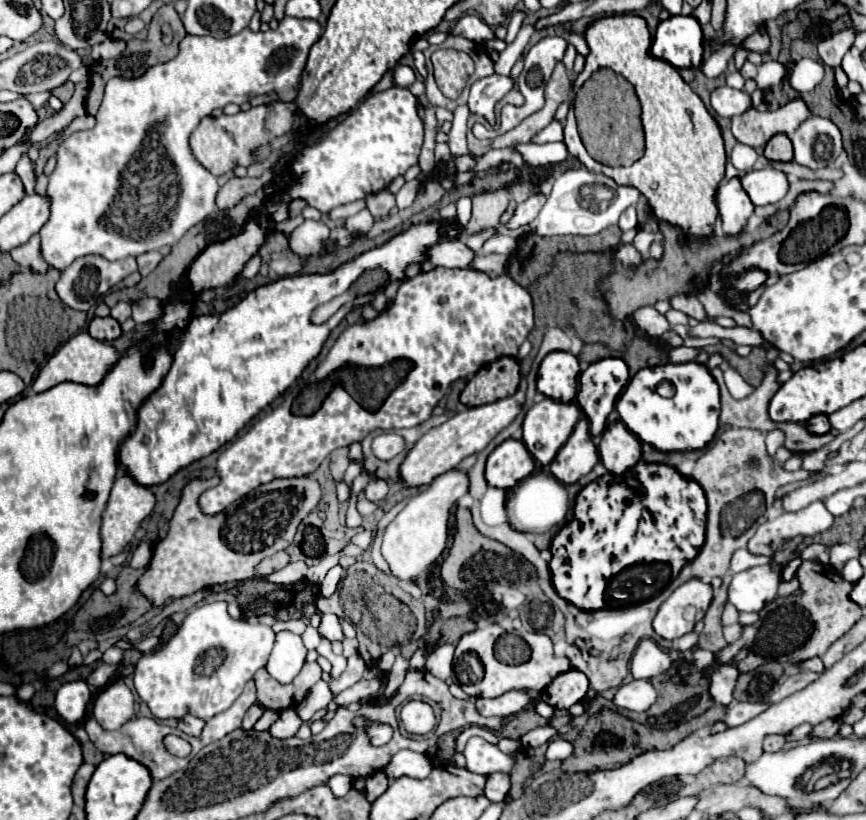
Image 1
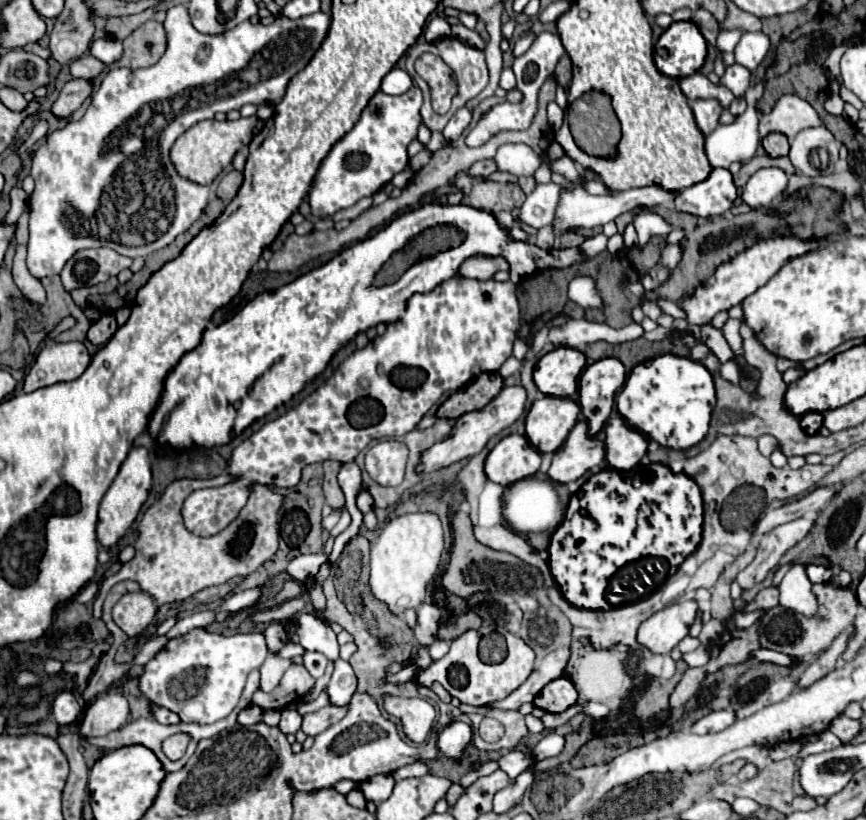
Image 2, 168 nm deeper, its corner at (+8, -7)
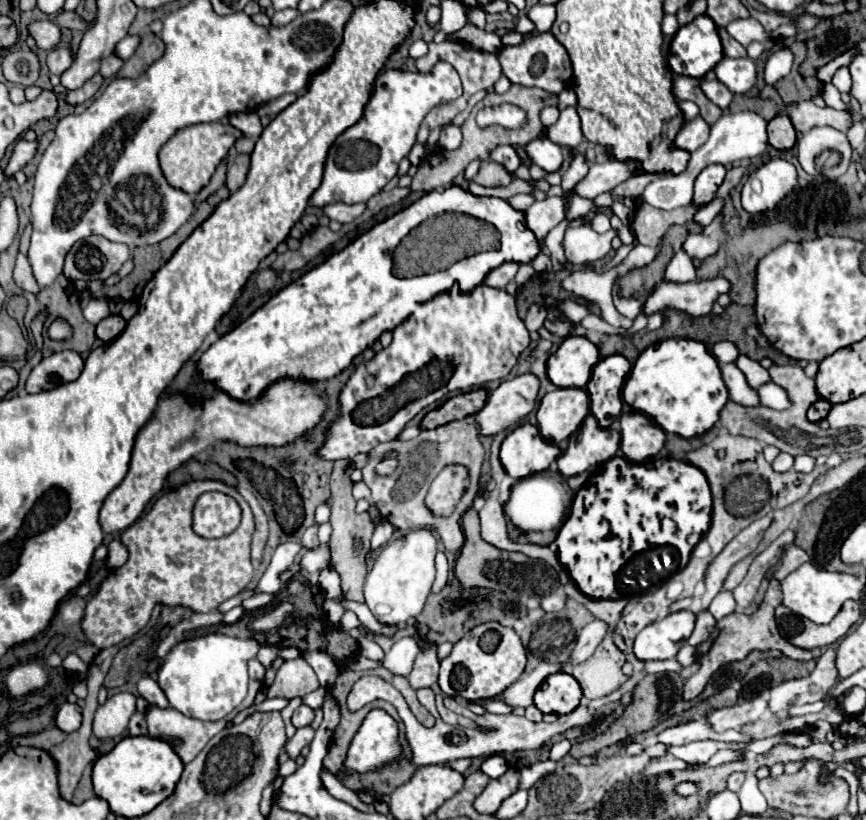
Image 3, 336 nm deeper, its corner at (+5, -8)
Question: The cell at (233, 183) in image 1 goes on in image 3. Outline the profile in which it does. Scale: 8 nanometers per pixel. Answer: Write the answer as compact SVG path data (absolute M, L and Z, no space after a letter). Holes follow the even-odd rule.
M239 154L227 170L227 188L229 188L229 192L237 192L243 186L245 178L247 178L247 172L249 172L249 156Z

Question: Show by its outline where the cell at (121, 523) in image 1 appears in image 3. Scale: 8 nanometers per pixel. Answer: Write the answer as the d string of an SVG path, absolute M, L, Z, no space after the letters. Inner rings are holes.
M279 380L255 404L245 404L217 392L213 400L203 404L187 404L185 398L167 394L155 416L139 430L133 446L131 466L123 482L105 498L101 506L101 528L105 534L117 534L129 528L145 510L149 500L163 488L167 474L191 460L217 440L233 440L241 446L283 446L293 442L305 430L313 428L325 410L321 394L313 392L313 384Z

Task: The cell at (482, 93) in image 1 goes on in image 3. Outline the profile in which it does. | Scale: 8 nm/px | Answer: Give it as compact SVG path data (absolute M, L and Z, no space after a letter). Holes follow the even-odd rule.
M447 124L447 126L441 130L439 144L441 144L441 148L445 148L445 150L455 150L455 148L461 144L461 128L455 126L455 124Z

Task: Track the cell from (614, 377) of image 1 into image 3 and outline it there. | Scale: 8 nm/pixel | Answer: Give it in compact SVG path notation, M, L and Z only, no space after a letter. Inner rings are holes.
M613 354L597 362L591 380L587 384L589 406L603 428L609 428L621 414L621 388L631 370L625 356Z

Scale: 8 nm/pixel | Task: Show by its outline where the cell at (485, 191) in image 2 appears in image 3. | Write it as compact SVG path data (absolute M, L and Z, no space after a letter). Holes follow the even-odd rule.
M483 162L477 176L475 176L475 182L485 186L485 188L495 188L495 186L509 186L513 180L513 174L505 172L505 168L497 162Z

